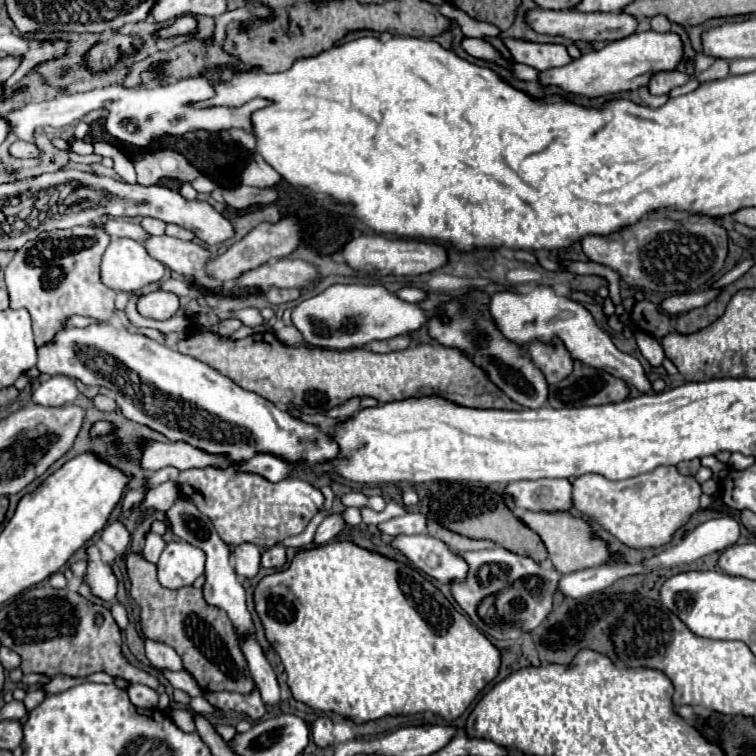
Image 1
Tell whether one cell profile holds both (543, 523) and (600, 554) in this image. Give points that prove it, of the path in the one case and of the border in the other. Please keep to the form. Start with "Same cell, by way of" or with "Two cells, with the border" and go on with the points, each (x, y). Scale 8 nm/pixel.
Same cell, by way of (571, 541)

